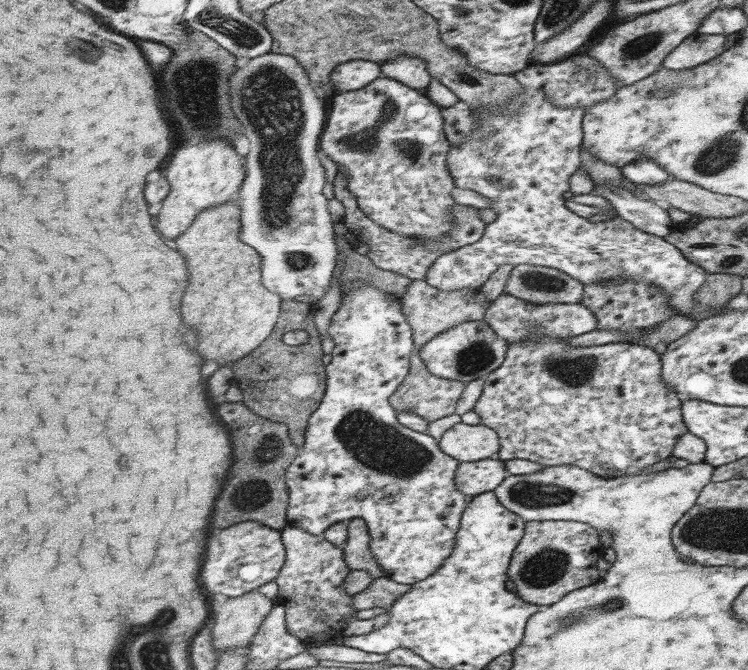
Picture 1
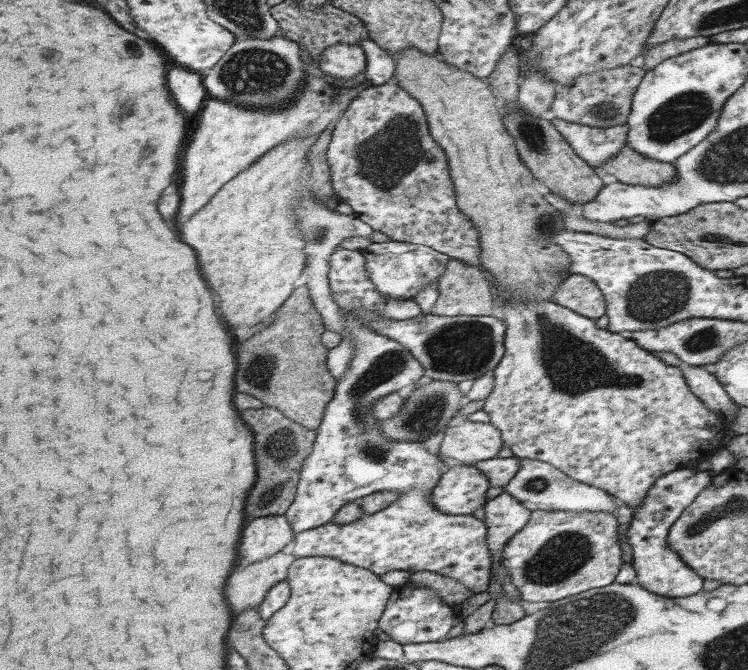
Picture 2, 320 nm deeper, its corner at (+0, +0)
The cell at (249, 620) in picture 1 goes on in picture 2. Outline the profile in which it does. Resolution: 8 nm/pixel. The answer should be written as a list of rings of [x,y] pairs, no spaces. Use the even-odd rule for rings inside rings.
[[[281,552],[235,572],[233,578],[229,578],[229,602],[233,602],[233,614],[237,616],[245,609],[259,608],[272,586],[288,578],[289,569],[297,558],[295,554]]]

